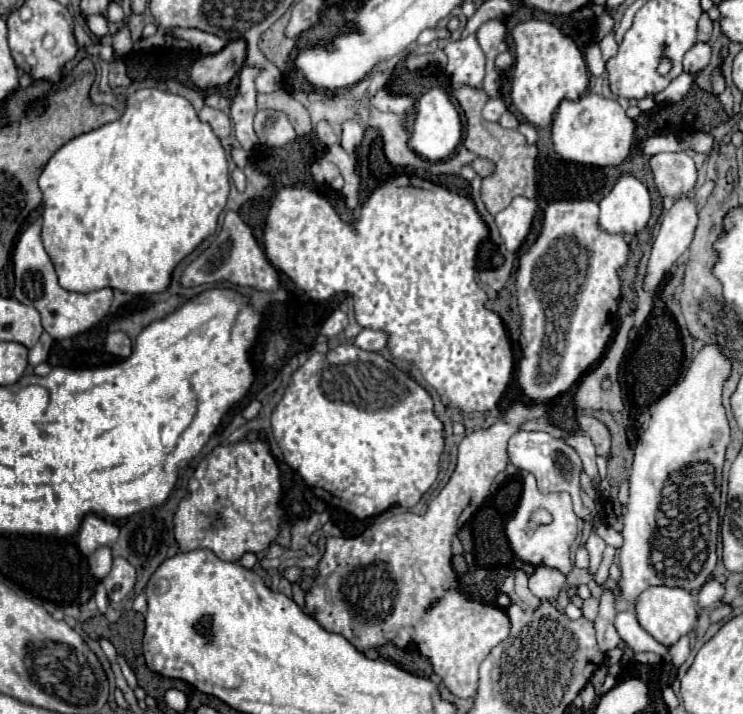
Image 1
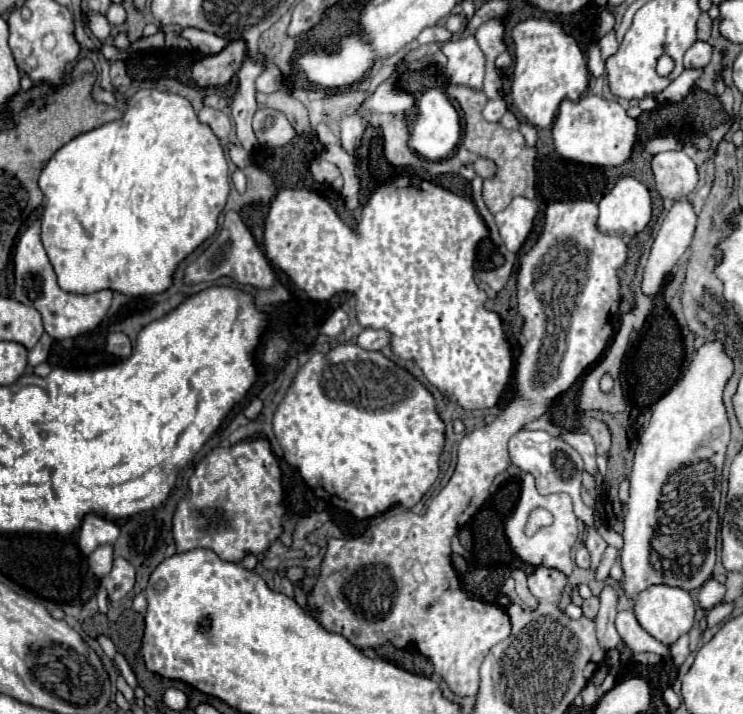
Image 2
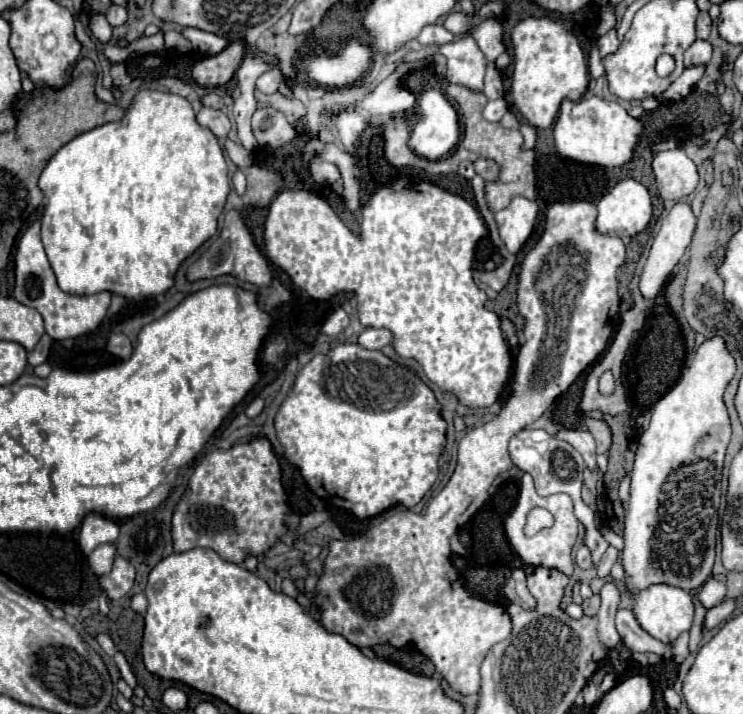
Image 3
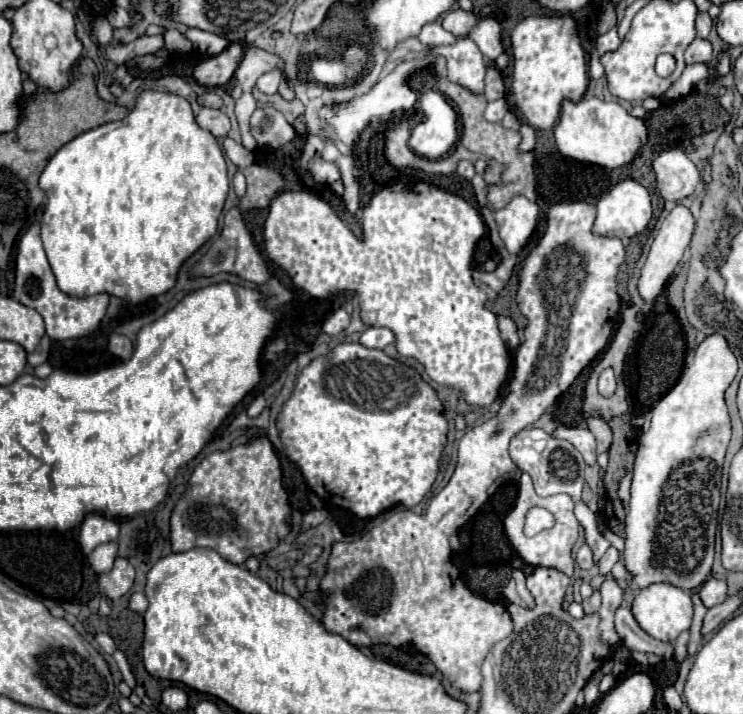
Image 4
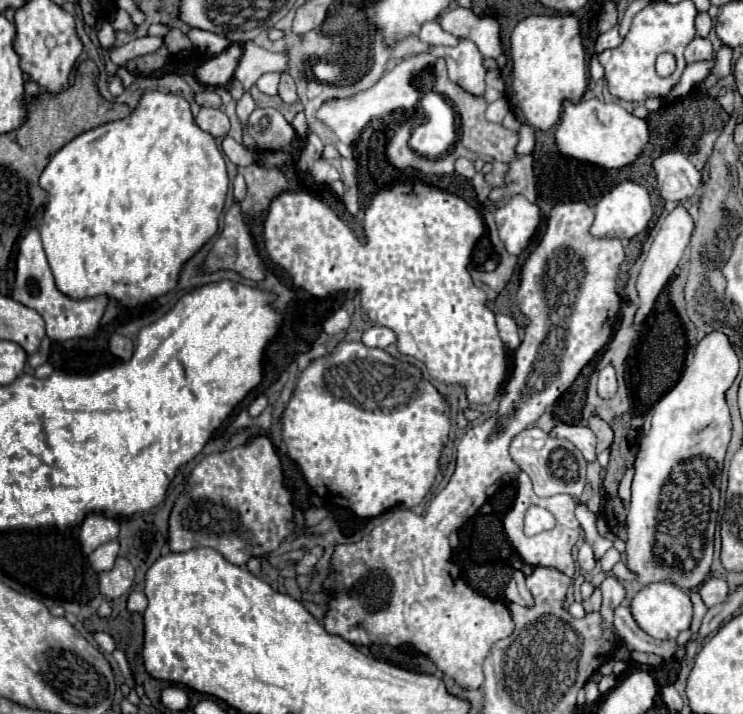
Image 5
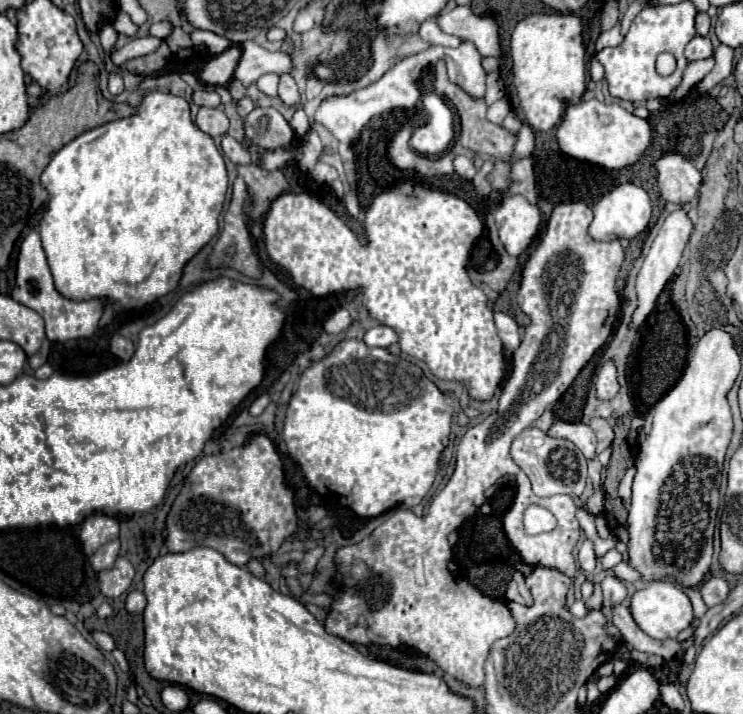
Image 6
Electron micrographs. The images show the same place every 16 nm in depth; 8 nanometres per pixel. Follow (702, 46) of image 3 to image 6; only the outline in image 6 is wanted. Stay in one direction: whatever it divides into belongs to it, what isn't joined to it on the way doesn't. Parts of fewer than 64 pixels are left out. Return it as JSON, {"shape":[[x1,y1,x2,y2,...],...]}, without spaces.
{"shape":[[698,34,686,46,686,58,690,62,698,60,698,58,708,58,712,52,714,52,714,48,712,48,710,38,704,38,704,36,698,36]]}

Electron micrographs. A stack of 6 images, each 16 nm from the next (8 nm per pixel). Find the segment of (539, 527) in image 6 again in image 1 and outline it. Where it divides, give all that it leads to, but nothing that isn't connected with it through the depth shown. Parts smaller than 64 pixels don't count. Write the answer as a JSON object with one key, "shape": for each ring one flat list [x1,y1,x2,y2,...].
{"shape":[[540,509,536,511,531,517,528,525,528,532,531,534,537,529,538,526,542,524,549,524,551,521,551,514,544,509]]}

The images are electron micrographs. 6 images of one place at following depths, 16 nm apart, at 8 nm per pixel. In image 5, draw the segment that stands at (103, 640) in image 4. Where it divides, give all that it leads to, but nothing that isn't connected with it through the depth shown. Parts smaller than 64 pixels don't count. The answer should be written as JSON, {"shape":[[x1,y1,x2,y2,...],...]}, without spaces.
{"shape":[[96,632,93,637,103,652,112,653,116,649,113,638,104,632]]}

